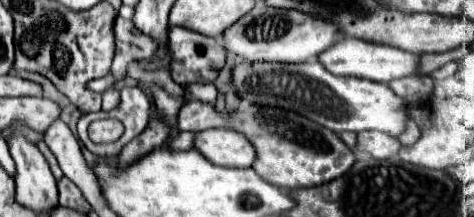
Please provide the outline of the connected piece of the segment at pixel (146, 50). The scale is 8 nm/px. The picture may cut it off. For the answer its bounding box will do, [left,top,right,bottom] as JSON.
[89,17,157,93]

